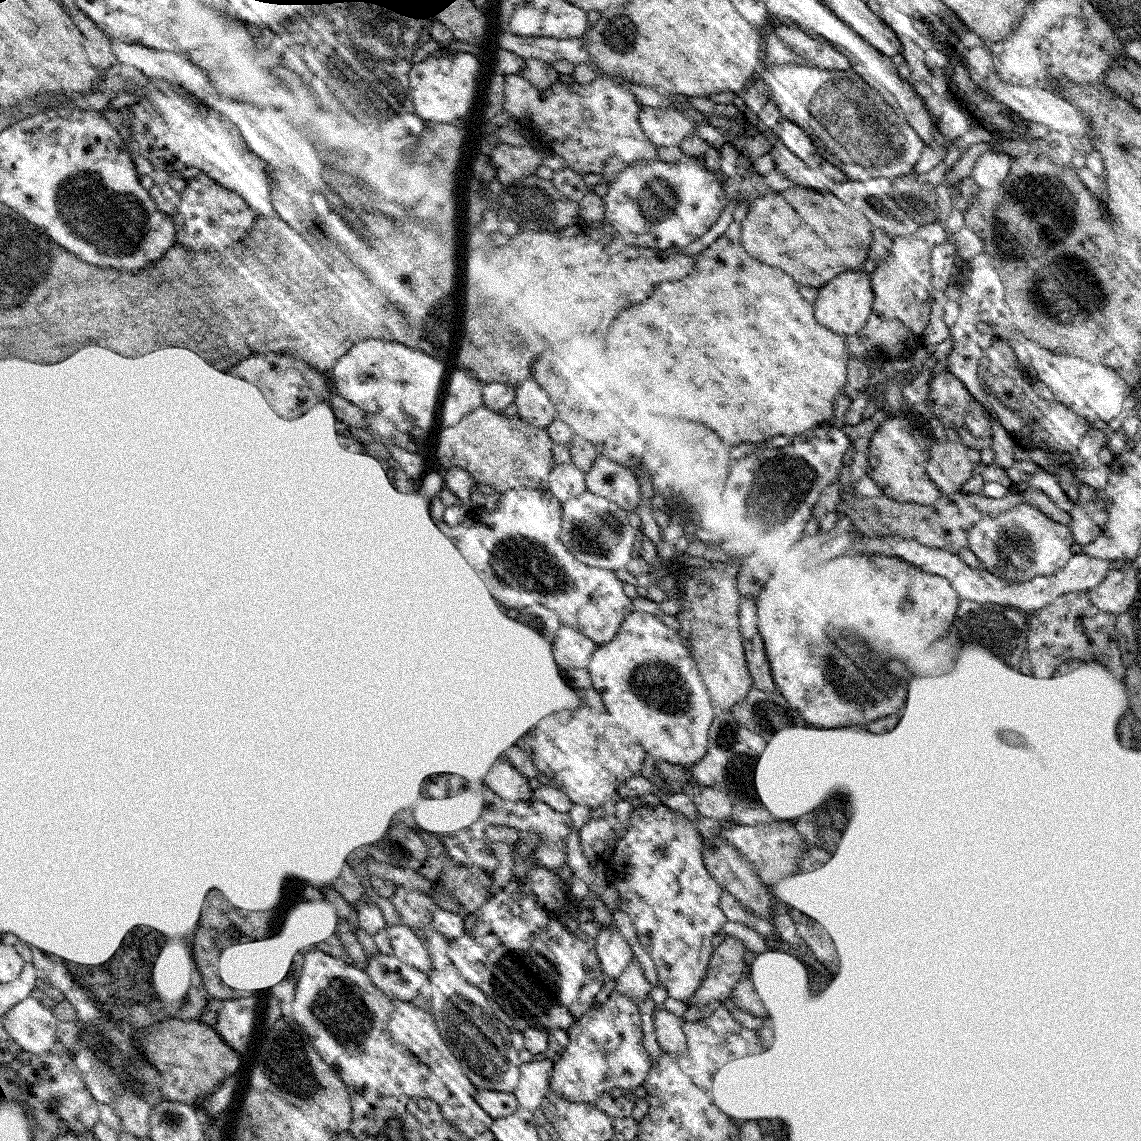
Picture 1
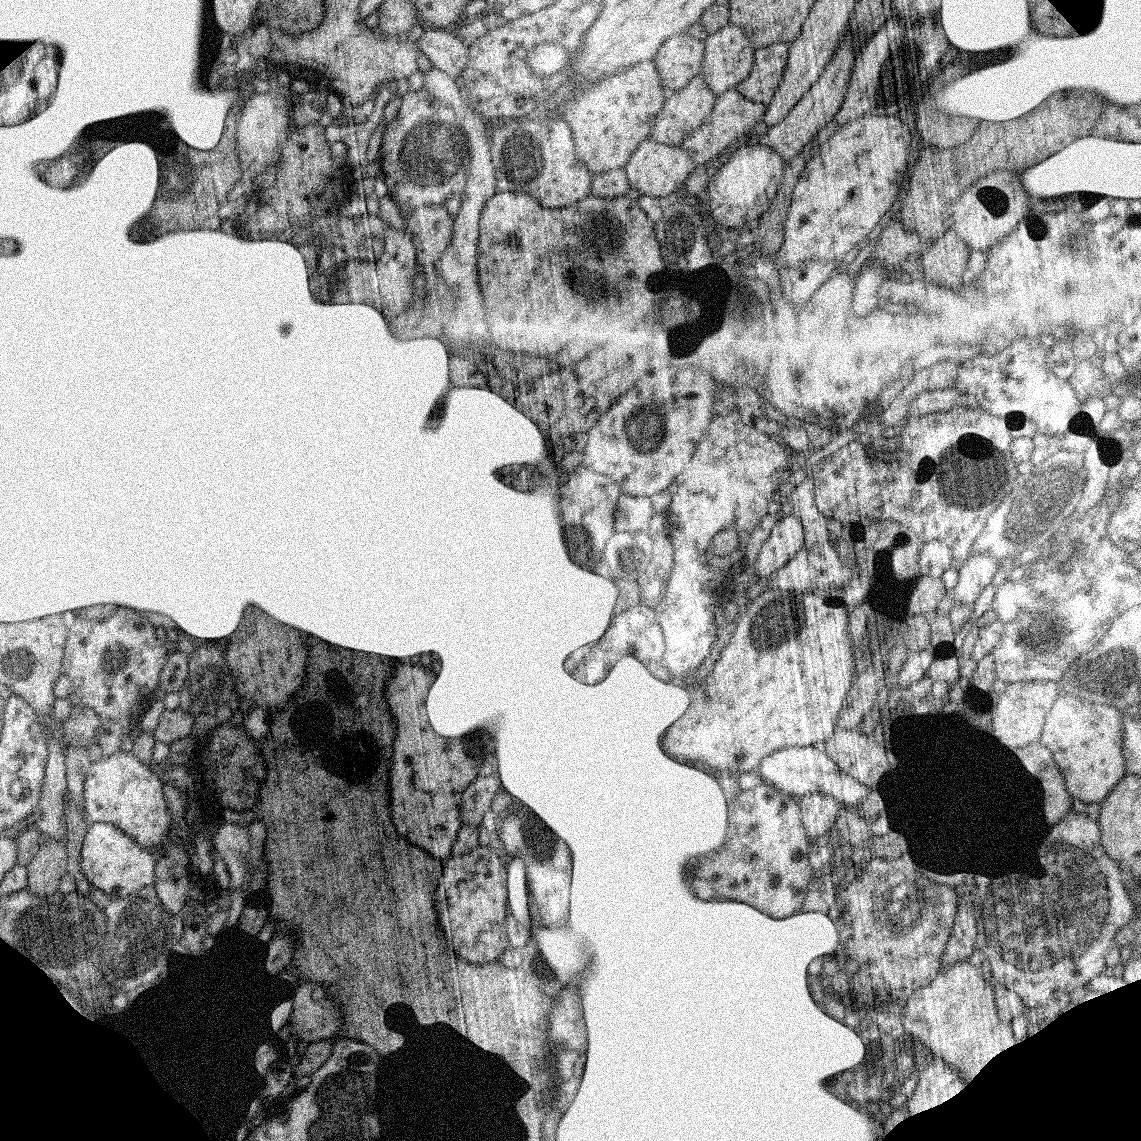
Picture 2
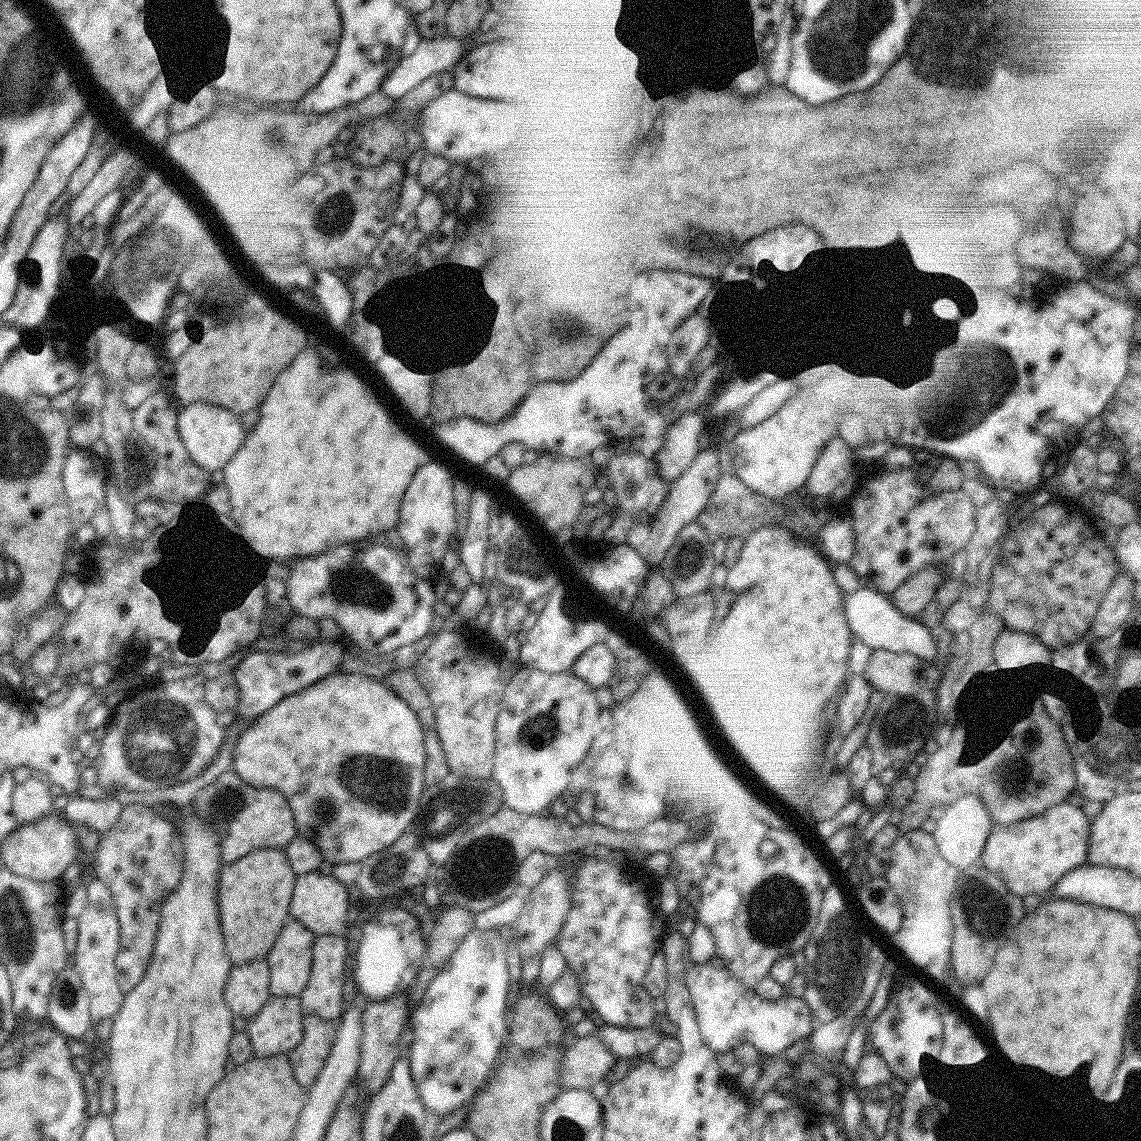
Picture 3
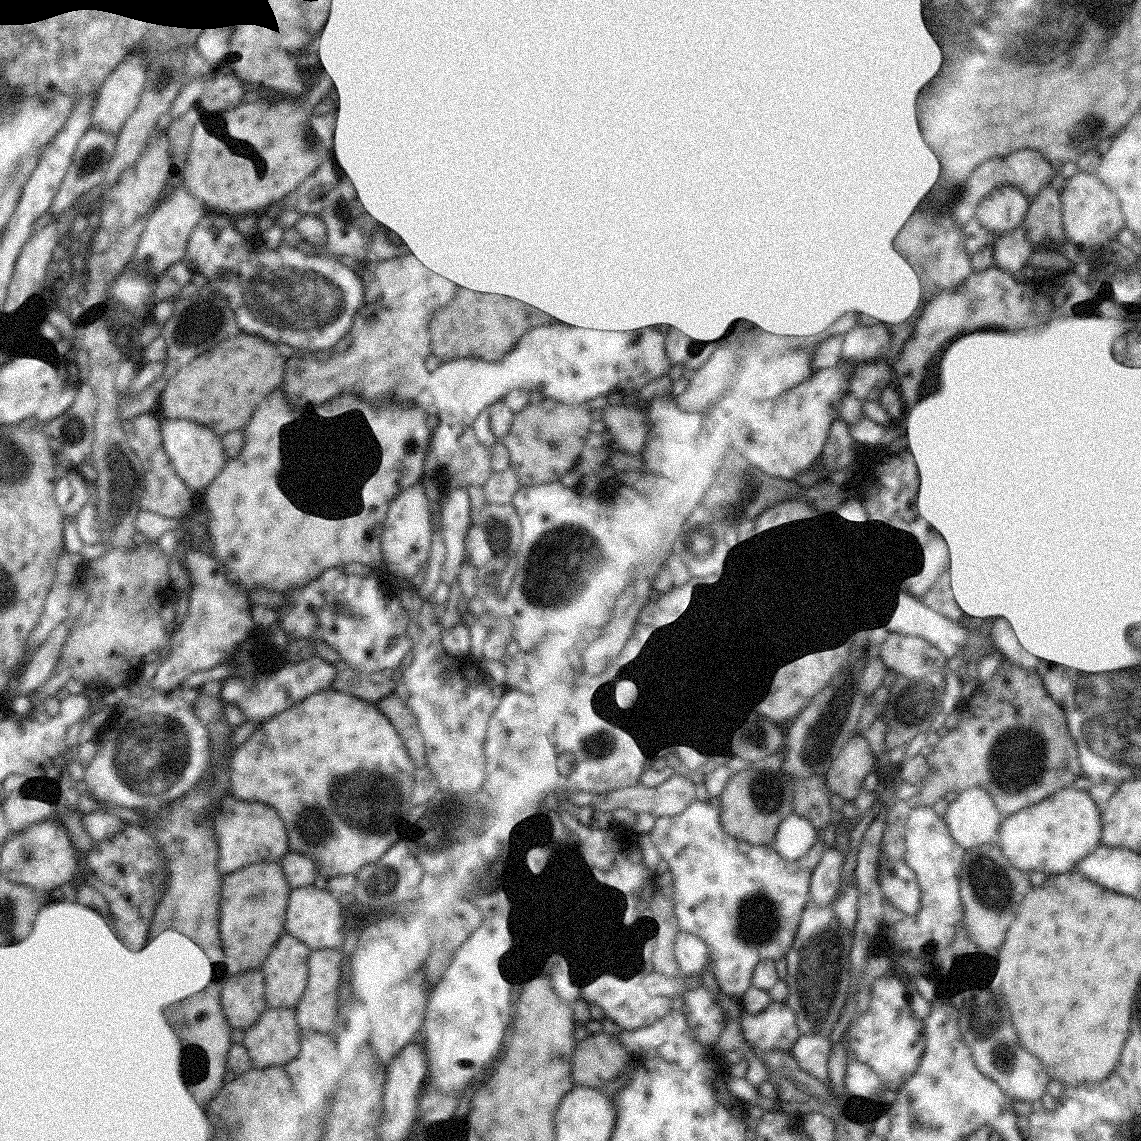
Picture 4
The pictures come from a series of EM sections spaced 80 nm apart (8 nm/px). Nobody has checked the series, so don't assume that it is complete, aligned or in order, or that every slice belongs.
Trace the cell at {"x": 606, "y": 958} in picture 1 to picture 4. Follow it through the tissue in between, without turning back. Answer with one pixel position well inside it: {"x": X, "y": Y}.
{"x": 691, "y": 952}

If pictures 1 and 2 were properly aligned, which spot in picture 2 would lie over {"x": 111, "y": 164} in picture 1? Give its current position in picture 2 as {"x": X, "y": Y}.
{"x": 298, "y": 1122}

